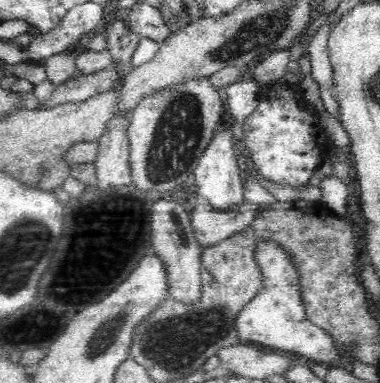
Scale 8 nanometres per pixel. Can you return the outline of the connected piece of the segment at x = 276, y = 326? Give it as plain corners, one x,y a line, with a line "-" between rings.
259,242
255,259
263,274
263,290
237,315
233,334
240,340
256,342
259,346
273,348
302,356
304,360
329,362
341,358
336,341
322,328
306,319
300,295
299,274
294,262
287,256
286,248
276,242

